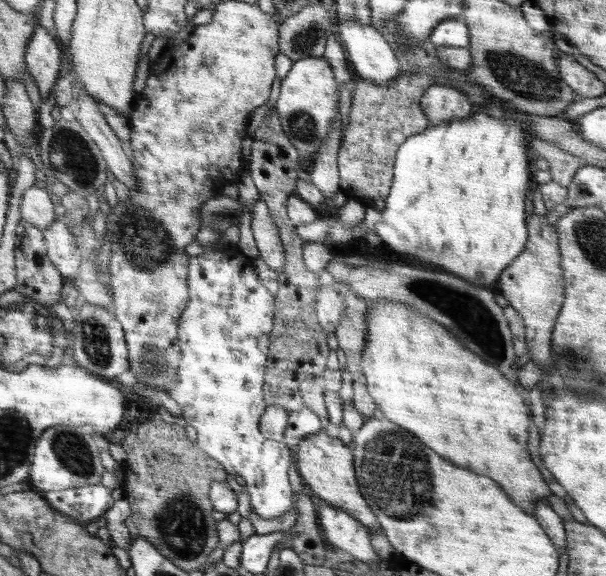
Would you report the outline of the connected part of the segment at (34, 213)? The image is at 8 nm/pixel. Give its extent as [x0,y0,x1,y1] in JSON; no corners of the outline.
[19,184,57,231]

